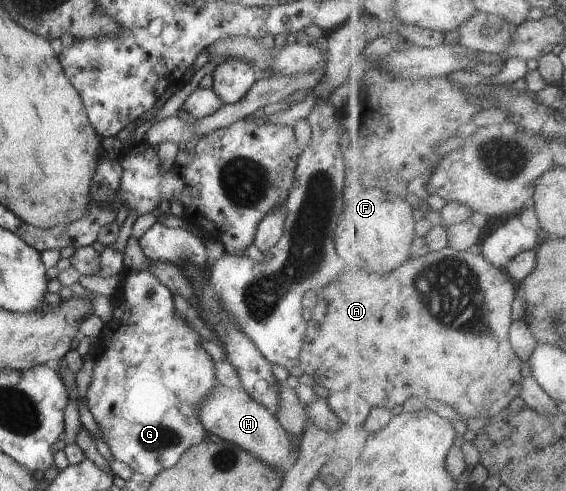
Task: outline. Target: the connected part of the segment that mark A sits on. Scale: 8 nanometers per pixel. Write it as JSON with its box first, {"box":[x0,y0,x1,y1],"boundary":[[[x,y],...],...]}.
{"box":[298,245,526,419],"boundary":[[[451,245],[442,251],[431,251],[424,257],[413,257],[404,264],[402,269],[388,275],[372,273],[368,270],[350,271],[346,269],[329,286],[317,292],[319,304],[312,309],[312,317],[307,322],[298,366],[303,373],[312,375],[316,383],[324,386],[328,393],[351,392],[352,395],[356,395],[360,392],[373,406],[394,409],[398,405],[404,406],[409,399],[418,396],[425,402],[430,400],[446,402],[462,412],[466,419],[497,416],[508,409],[516,397],[521,397],[523,381],[526,379],[522,375],[523,359],[518,355],[511,340],[511,329],[516,321],[514,301],[520,290],[516,279],[508,271],[502,270],[493,261],[490,261],[483,253],[475,255],[469,250],[458,251]]]}

